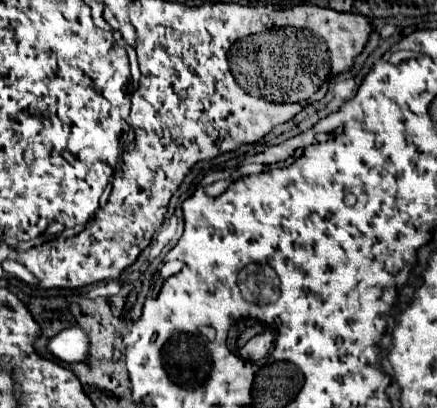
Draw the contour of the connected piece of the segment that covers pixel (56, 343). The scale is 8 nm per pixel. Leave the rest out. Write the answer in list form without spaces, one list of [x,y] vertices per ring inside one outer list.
[[[69,327],[49,341],[49,349],[57,359],[65,363],[77,363],[87,359],[89,341],[79,327]]]

